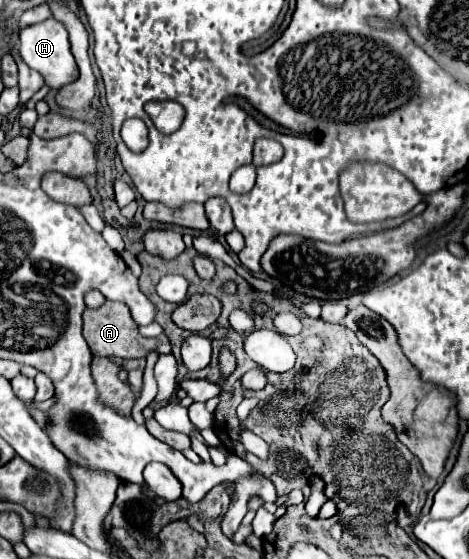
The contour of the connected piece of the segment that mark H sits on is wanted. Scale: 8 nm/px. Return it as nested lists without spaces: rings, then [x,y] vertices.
[[[54,17],[42,21],[42,23],[36,23],[36,25],[28,25],[24,29],[20,29],[20,57],[24,59],[24,63],[38,71],[46,85],[50,89],[62,89],[64,85],[76,81],[78,77],[78,65],[72,57],[72,51],[70,51],[70,41],[68,41],[68,31],[64,29],[64,25],[60,21],[56,21]]]

